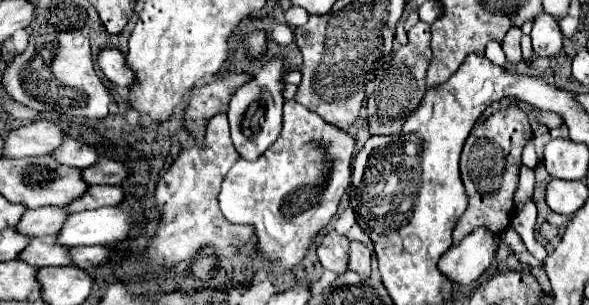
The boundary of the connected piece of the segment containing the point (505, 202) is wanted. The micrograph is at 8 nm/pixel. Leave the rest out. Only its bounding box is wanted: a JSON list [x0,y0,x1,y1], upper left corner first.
[454,105,532,243]

